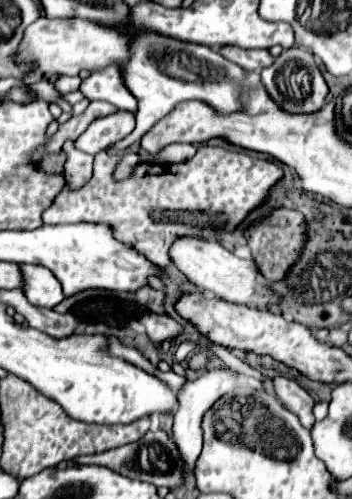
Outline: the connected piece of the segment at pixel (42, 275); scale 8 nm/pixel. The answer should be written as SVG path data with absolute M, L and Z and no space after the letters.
M18 265L22 271L22 291L32 305L52 309L64 299L58 279L42 265Z

